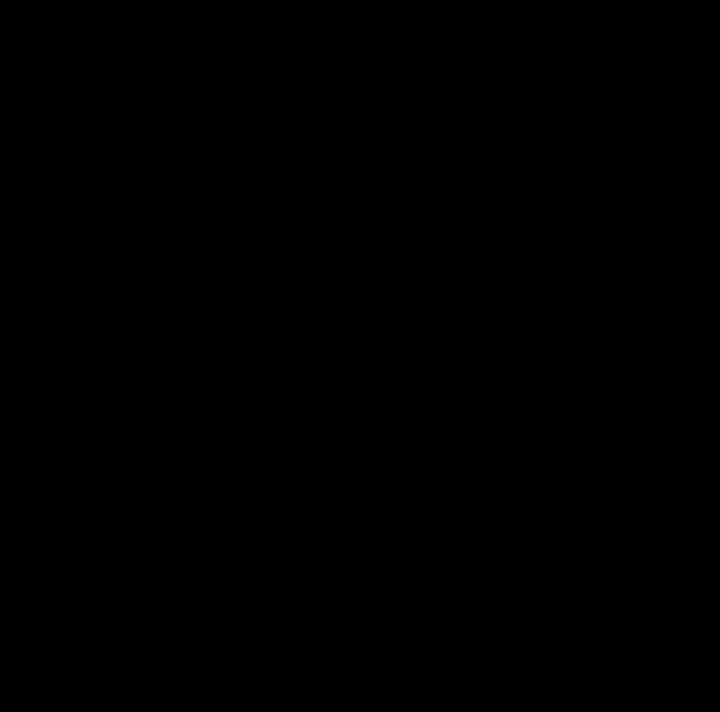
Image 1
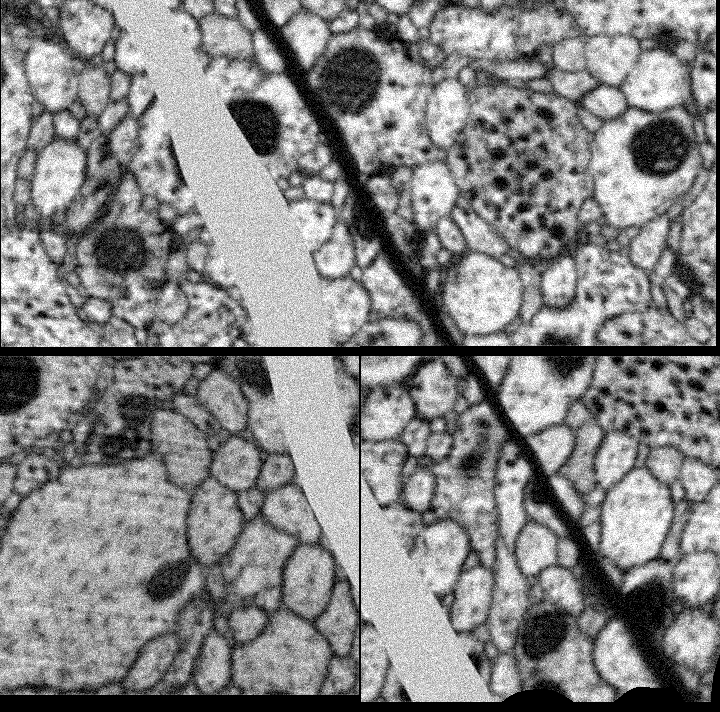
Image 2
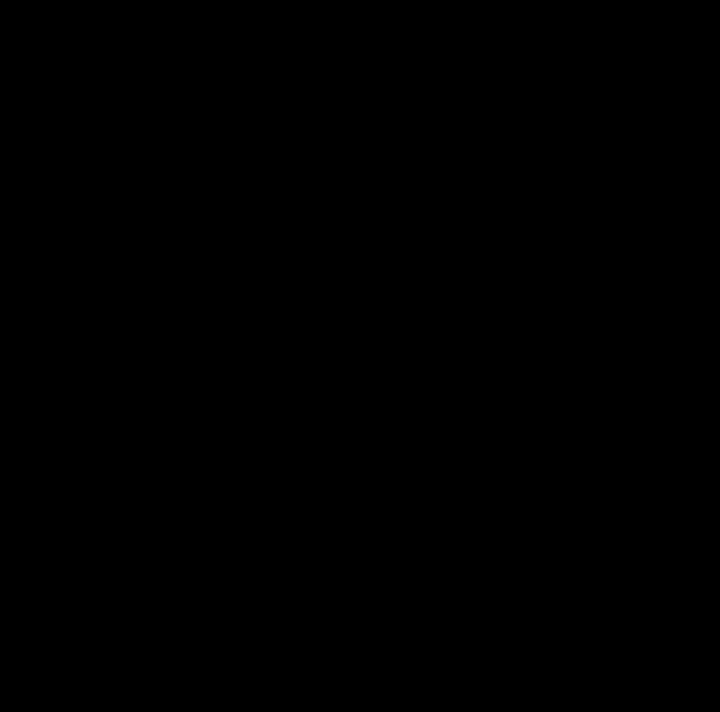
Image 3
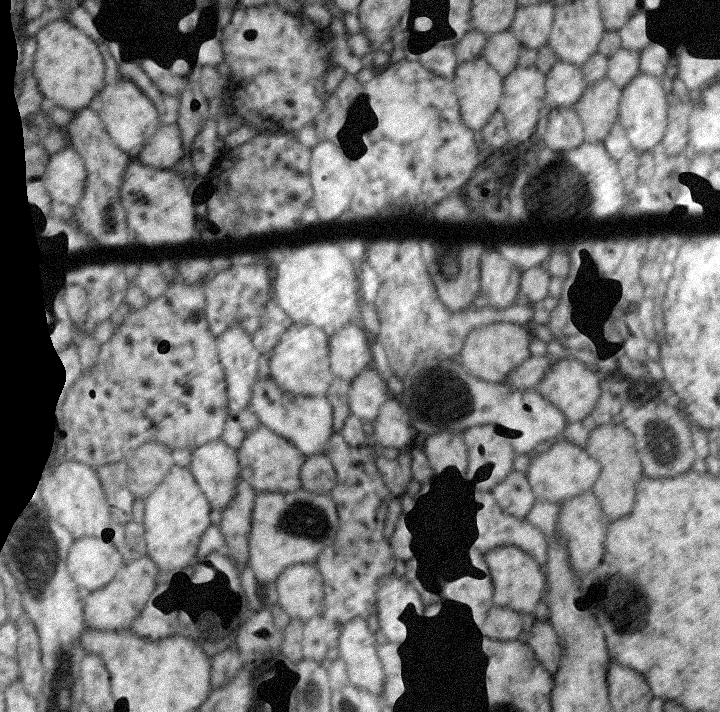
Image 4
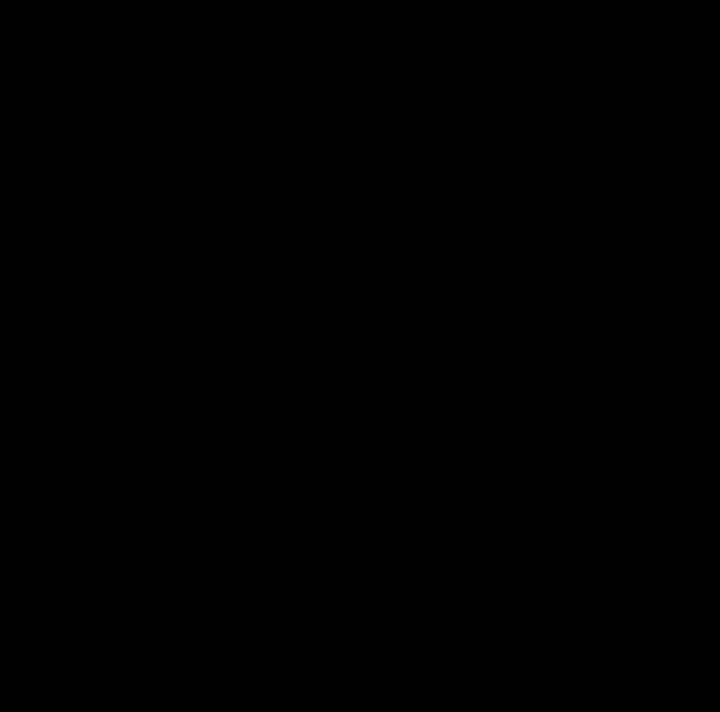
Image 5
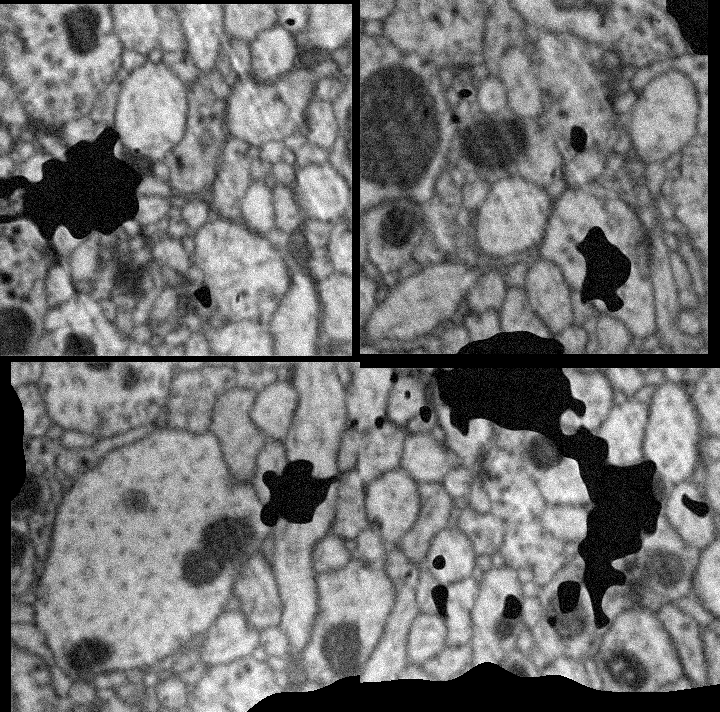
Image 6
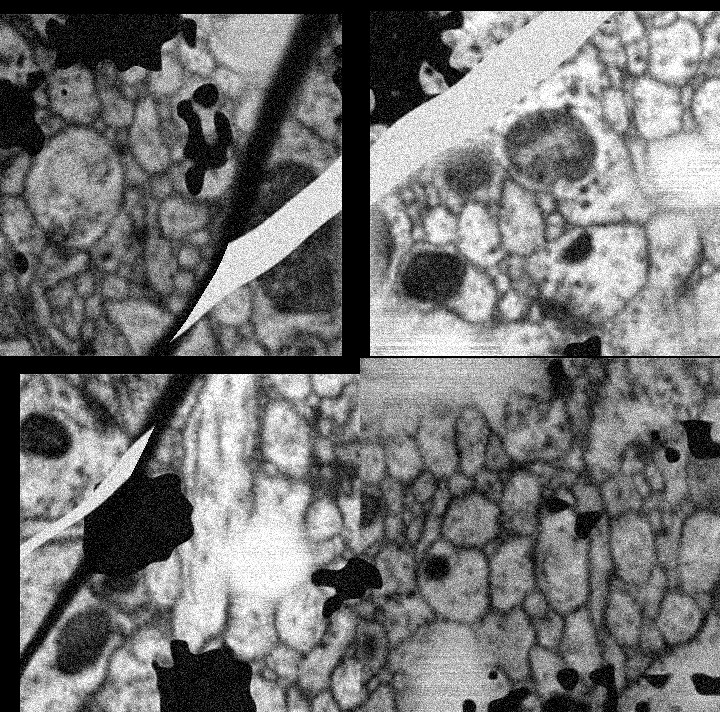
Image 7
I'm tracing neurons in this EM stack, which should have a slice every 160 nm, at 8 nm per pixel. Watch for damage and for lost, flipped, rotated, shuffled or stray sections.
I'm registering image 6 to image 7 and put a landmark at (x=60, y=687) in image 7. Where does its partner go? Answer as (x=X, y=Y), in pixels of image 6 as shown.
(x=176, y=606)

